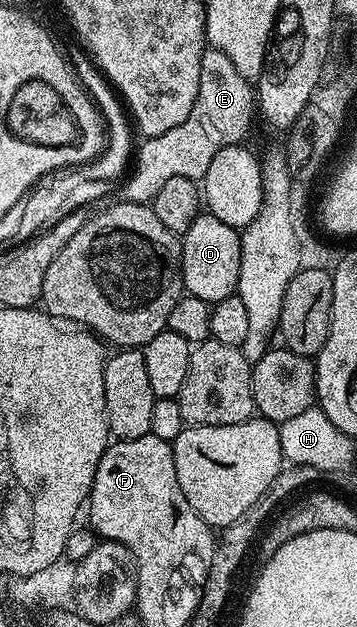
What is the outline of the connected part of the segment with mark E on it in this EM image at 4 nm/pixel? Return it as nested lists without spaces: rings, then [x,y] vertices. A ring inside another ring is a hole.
[[[212,47],[206,48],[199,67],[199,95],[195,95],[191,115],[187,115],[179,127],[171,127],[171,131],[163,131],[163,135],[146,137],[140,142],[141,150],[136,150],[124,200],[149,203],[167,179],[182,177],[197,181],[204,178],[211,159],[215,159],[223,147],[242,144],[253,117],[255,121],[255,89],[249,85],[252,85],[250,80],[235,71],[227,55]]]

